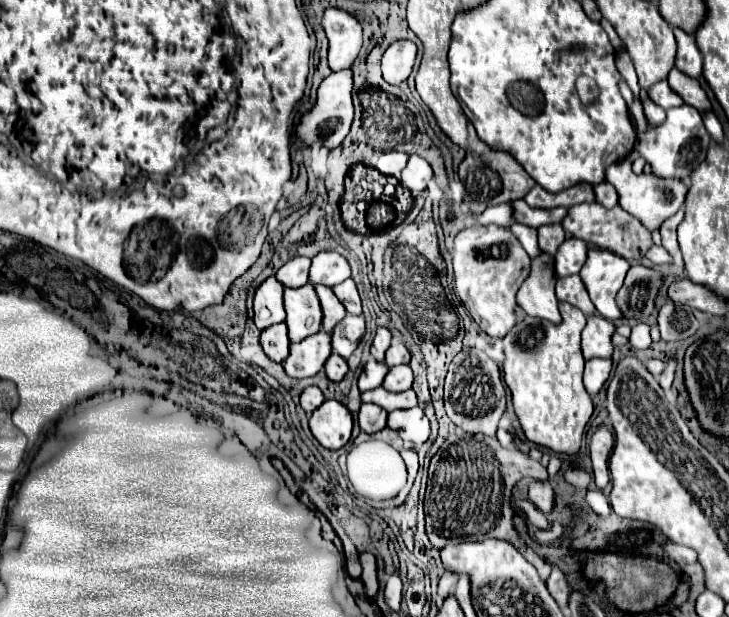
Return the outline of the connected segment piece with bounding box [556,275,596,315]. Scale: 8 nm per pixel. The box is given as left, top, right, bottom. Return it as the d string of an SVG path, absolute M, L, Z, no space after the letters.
M578 275L568 277L568 279L558 279L556 283L556 297L558 301L566 301L574 307L578 307L584 315L594 315L596 307L590 303L588 291L582 287L582 279Z

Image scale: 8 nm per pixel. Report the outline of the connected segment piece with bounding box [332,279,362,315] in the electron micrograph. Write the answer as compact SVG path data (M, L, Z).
M346 279L344 283L336 285L332 289L336 293L336 297L344 303L346 311L352 313L352 315L360 315L362 313L362 305L360 305L360 295L358 295L358 289L356 289L356 283L352 279Z

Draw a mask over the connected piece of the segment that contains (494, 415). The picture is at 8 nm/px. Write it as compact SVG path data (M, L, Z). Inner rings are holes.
M480 363L480 365L476 365L476 373L474 371L470 373L470 369L468 369L468 381L466 379L464 381L446 379L444 381L444 407L446 407L448 417L464 431L484 433L488 437L494 437L498 421L500 421L502 413L506 411L506 391L504 391L504 383L500 383L498 365ZM462 395L464 395L464 399L460 399Z

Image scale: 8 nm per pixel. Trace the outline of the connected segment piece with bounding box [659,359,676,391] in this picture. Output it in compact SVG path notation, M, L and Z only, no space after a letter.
M671 359L668 363L665 371L660 376L660 386L663 390L667 391L671 389L674 376L675 376L675 368L676 368L676 362L674 359Z

